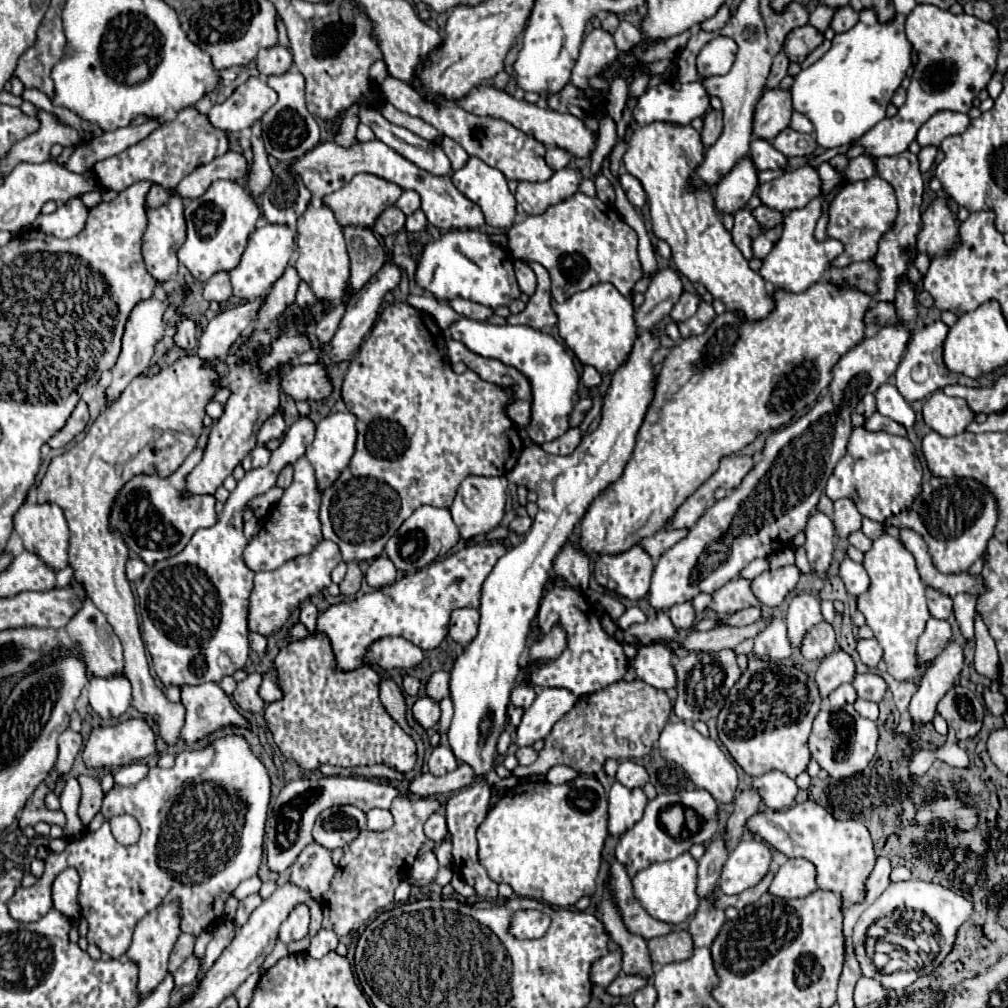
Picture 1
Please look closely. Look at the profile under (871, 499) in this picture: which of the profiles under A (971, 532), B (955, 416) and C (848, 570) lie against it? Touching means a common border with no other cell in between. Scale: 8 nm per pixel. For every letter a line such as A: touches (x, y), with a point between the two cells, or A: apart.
A: touches (907, 506)
B: apart
C: apart

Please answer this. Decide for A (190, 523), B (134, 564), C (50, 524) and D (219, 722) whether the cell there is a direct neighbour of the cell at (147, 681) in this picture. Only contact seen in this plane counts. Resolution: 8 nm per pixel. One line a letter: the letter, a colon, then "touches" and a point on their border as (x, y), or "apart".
A: touches (124, 485)
B: touches (126, 573)
C: touches (65, 521)
D: touches (184, 719)

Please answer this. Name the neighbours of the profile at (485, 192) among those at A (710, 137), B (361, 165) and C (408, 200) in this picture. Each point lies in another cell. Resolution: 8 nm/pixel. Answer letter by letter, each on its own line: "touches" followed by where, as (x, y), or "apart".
A: apart
B: touches (468, 198)
C: apart

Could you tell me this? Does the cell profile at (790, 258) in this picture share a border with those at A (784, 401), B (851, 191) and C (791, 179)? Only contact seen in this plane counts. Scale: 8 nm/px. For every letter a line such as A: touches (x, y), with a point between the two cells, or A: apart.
A: touches (798, 291)
B: touches (842, 248)
C: touches (804, 205)

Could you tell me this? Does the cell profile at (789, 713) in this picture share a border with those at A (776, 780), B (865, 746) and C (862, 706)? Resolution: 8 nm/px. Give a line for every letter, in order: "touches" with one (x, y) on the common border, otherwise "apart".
A: touches (775, 769)
B: touches (810, 731)
C: apart

